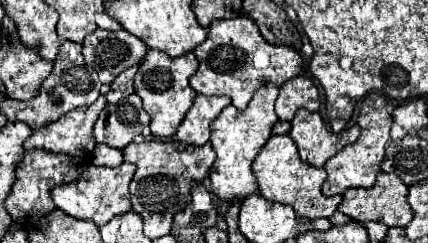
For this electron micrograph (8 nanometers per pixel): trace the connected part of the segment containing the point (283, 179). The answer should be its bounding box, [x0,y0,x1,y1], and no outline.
[254,136,342,218]

